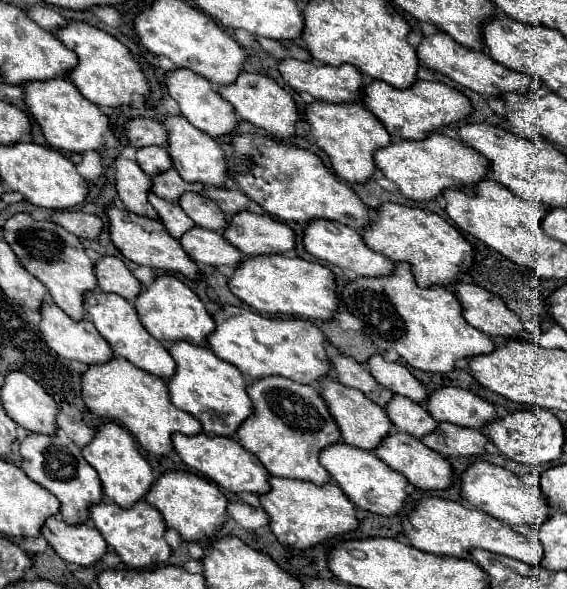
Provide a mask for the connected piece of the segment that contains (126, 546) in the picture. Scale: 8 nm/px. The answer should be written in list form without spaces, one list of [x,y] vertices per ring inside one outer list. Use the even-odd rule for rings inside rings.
[[[106,500],[100,504],[92,504],[90,506],[90,520],[98,528],[98,532],[104,536],[108,546],[130,568],[156,568],[156,566],[164,564],[172,554],[170,546],[164,540],[166,524],[164,524],[162,514],[144,500],[136,502],[130,508],[122,508],[118,504],[106,502]]]

